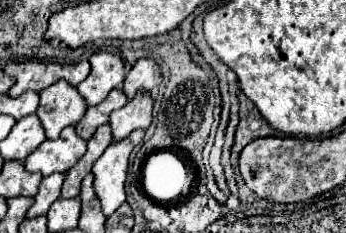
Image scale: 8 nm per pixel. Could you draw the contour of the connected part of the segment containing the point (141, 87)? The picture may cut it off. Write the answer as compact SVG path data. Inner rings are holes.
M140 58L126 74L122 90L124 90L126 98L132 100L136 96L136 92L152 92L160 82L162 82L162 74L160 74L158 64L154 60Z

